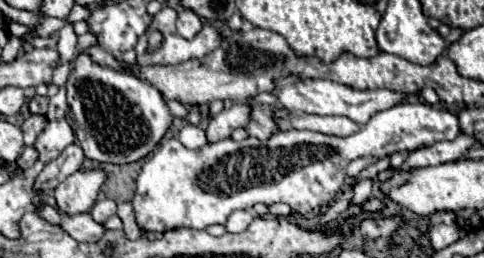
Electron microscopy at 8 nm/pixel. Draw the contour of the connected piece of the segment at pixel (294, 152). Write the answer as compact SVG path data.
M406 102L376 112L368 126L364 124L348 138L310 130L280 130L280 134L272 134L268 140L248 136L242 142L234 142L226 138L198 150L188 150L178 138L168 138L144 160L132 206L138 226L152 232L182 226L204 230L210 224L224 224L234 210L252 208L256 202L286 202L292 212L306 216L320 210L322 204L342 190L348 178L348 162L368 154L382 158L398 150L412 152L440 140L454 140L458 134L460 126L454 114L420 102Z

